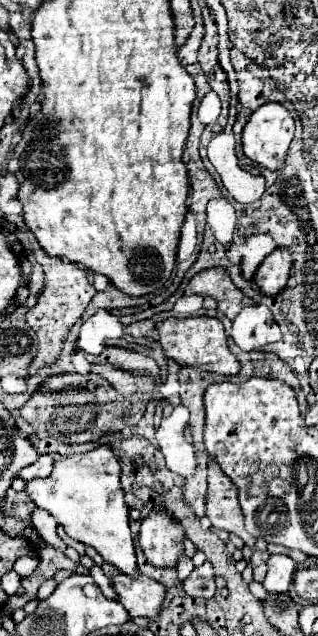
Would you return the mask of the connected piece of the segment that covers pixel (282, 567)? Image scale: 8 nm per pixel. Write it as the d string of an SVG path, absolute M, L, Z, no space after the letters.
M270 556L266 564L268 564L268 574L262 586L268 592L286 592L294 578L294 570L296 570L294 560L288 556Z

